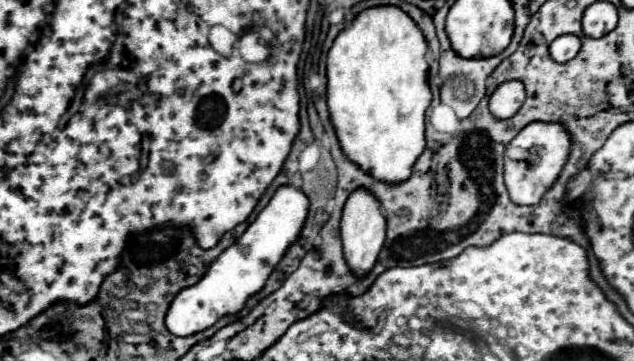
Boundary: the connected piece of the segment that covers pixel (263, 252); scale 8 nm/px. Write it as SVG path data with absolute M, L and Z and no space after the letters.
M293 185L279 187L269 205L257 215L249 229L229 249L225 249L217 261L209 265L205 277L177 293L165 317L167 329L177 337L187 337L211 327L223 315L241 311L245 301L265 285L275 265L281 261L289 245L297 239L307 217L307 209L309 199L301 189Z

